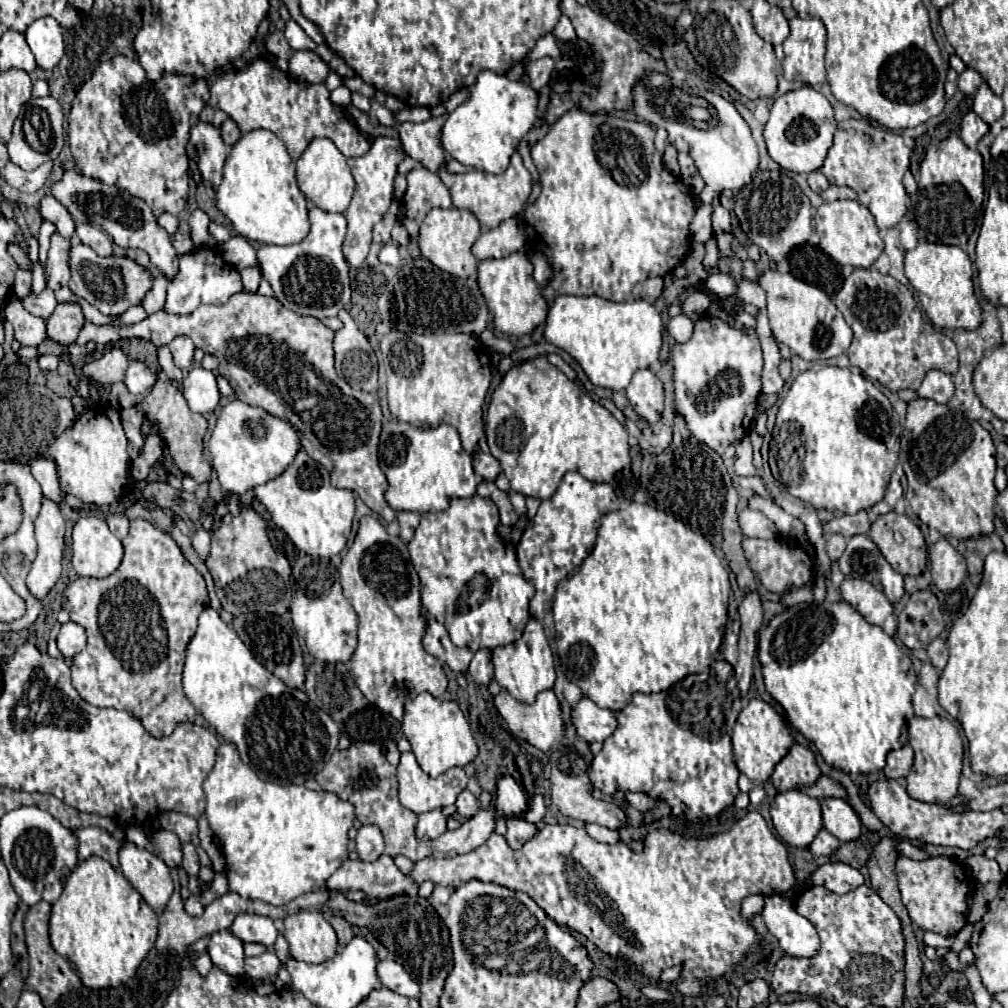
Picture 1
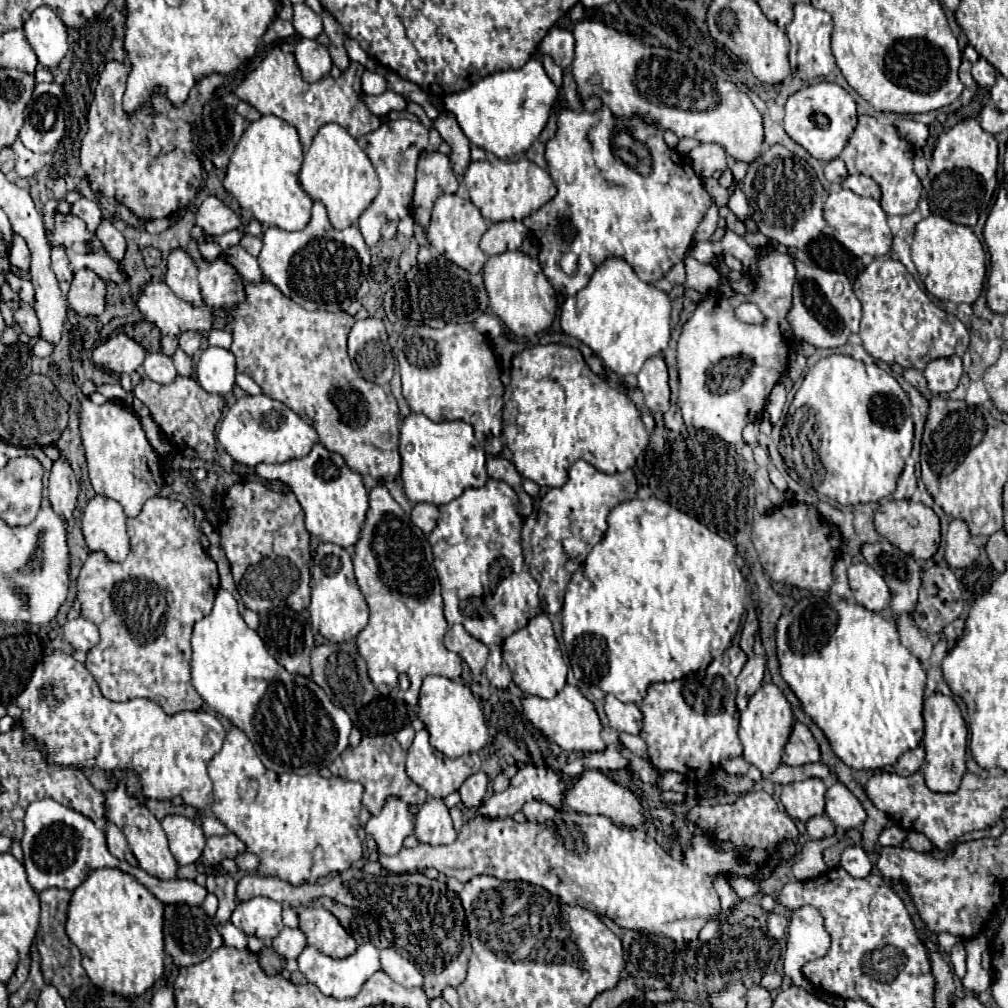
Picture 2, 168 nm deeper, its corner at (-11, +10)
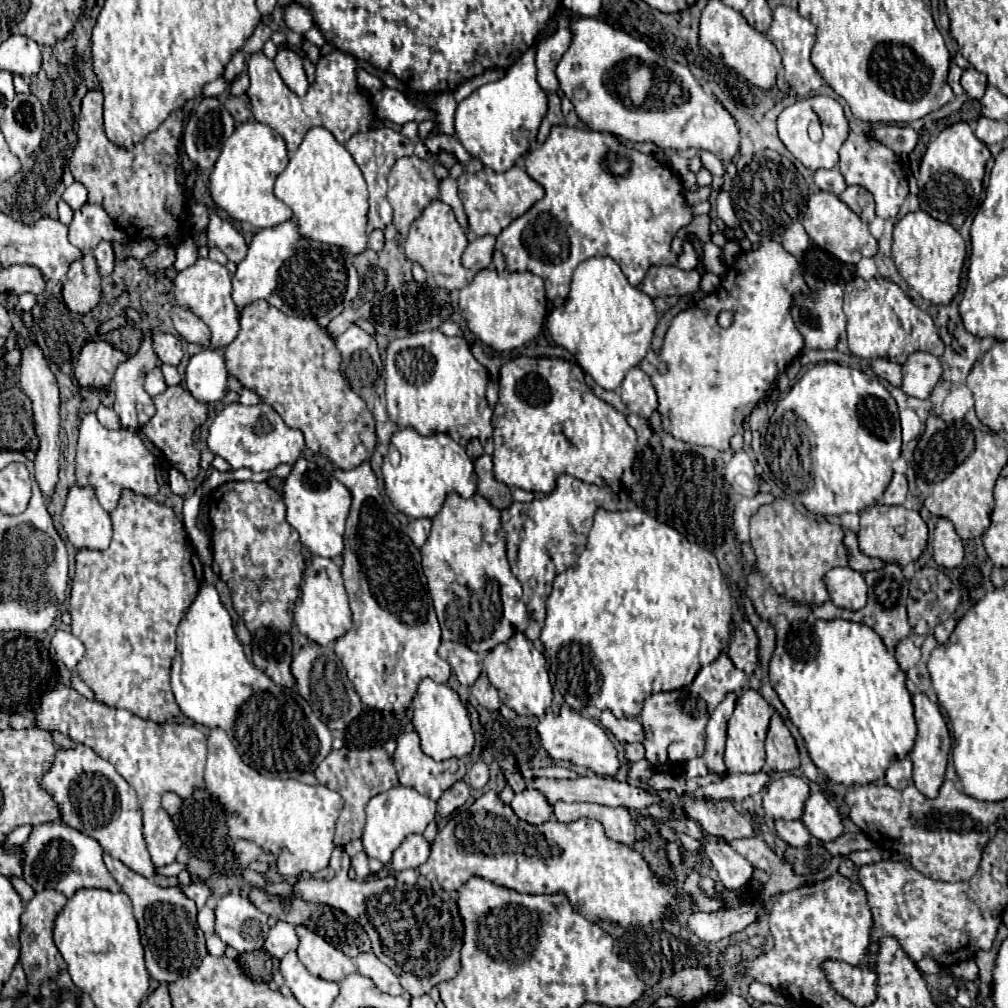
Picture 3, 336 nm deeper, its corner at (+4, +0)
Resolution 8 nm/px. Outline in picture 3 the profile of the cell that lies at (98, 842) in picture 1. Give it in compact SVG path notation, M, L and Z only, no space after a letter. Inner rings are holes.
M104 854L104 862L114 876L114 880L122 886L122 892L130 896L132 906L134 906L134 918L140 928L142 936L142 946L146 954L146 968L150 976L158 982L174 982L182 970L188 966L188 970L194 966L198 968L200 960L208 954L204 946L204 936L202 930L196 924L196 914L198 908L194 900L190 900L184 894L182 886L172 886L172 888L162 888L152 884L152 880L136 874L128 866L124 866L120 860L114 860L110 854Z

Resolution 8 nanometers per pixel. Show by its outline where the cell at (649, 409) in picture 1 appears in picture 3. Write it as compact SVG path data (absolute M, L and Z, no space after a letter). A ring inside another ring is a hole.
M638 366L626 374L620 386L620 398L632 414L638 414L644 418L650 418L652 412L658 408L658 400L656 400L656 392L650 382L650 376L642 372Z

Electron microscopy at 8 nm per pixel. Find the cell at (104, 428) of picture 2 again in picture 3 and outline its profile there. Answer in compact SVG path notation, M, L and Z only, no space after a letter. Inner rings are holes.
M86 414L80 424L76 450L76 482L82 486L92 486L96 490L98 502L106 512L112 512L116 508L122 488L130 488L148 498L158 492L154 456L144 446L140 436L124 428L108 430L98 422L96 414Z

